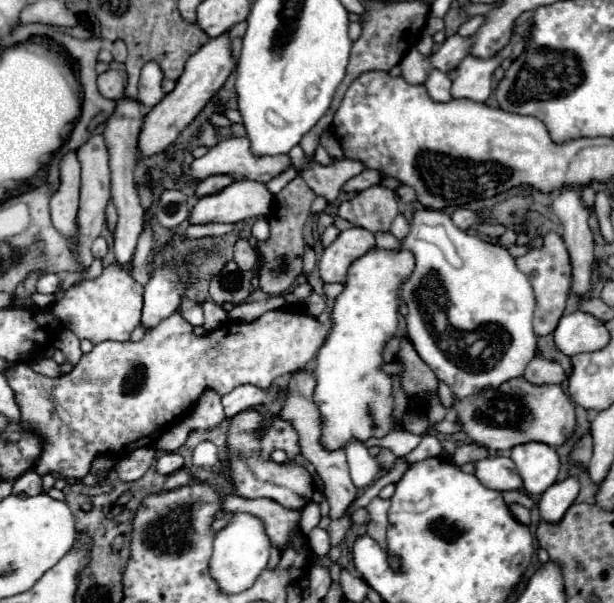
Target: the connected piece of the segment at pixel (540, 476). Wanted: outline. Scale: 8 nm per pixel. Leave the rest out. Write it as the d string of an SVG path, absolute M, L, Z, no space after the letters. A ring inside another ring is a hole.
M546 443L516 445L510 459L516 463L528 495L542 495L556 481L560 471L558 453Z

